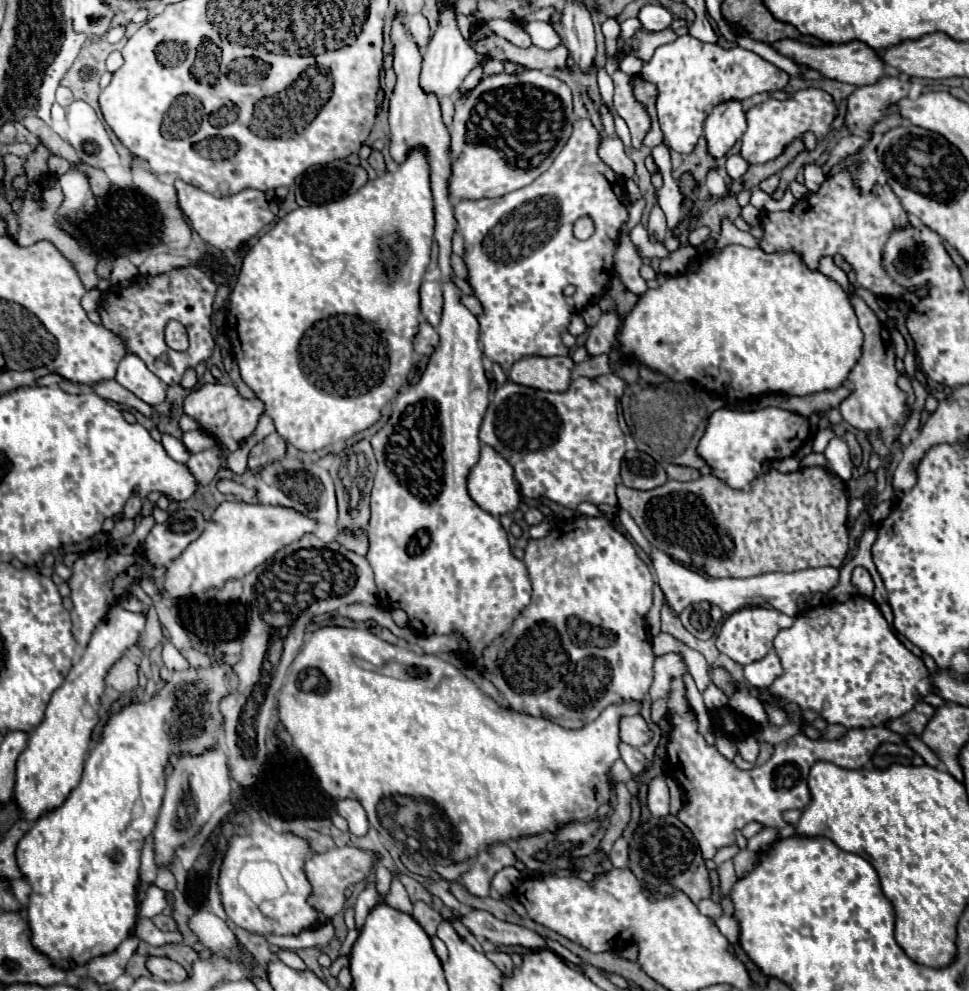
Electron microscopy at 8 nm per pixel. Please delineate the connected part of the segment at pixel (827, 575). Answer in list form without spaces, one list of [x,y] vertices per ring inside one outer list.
[[[652,548],[648,554],[652,562],[652,570],[658,578],[658,586],[662,588],[666,602],[674,608],[674,612],[682,612],[688,604],[704,602],[708,600],[714,606],[720,606],[724,614],[732,614],[742,608],[750,606],[772,606],[786,616],[794,618],[798,614],[798,596],[804,594],[814,594],[814,592],[830,592],[838,584],[838,568],[826,566],[826,568],[808,568],[792,574],[782,574],[782,572],[770,572],[770,574],[760,574],[752,578],[704,578],[702,574],[688,570],[680,562],[672,560],[668,554]]]

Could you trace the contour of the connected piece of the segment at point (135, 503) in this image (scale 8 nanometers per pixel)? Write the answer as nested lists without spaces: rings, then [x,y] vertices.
[[[134,492],[132,498],[130,498],[130,500],[126,502],[126,506],[124,506],[124,516],[126,516],[126,518],[136,518],[138,512],[140,512],[140,506],[142,506],[140,496]]]

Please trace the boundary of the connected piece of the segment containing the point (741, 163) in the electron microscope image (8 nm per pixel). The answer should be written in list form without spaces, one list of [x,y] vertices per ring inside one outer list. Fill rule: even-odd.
[[[730,156],[726,160],[726,172],[732,180],[738,180],[744,176],[744,172],[748,170],[748,162],[742,156]]]

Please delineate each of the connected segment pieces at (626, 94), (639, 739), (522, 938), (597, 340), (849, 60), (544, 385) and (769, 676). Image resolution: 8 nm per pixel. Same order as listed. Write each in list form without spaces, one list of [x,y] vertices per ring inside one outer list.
[[[616,70],[612,74],[612,80],[614,80],[614,110],[618,112],[618,116],[630,128],[632,146],[640,148],[642,146],[642,138],[644,138],[646,130],[650,128],[648,114],[644,112],[644,106],[634,100],[632,86],[630,86],[630,76],[628,74]]]
[[[640,714],[620,718],[620,740],[638,748],[650,740],[652,732]]]
[[[470,910],[470,914],[466,914],[462,918],[462,924],[476,938],[486,938],[494,944],[522,946],[522,948],[528,948],[532,952],[546,948],[546,940],[542,936],[538,936],[536,932],[532,932],[524,926],[518,926],[518,924],[502,922],[484,910]]]
[[[616,312],[602,314],[598,324],[592,326],[590,332],[588,332],[588,340],[586,340],[588,356],[594,358],[594,356],[600,356],[600,354],[608,354],[618,328],[620,328],[620,320],[618,320]]]
[[[784,38],[784,40],[776,40],[770,44],[778,54],[790,58],[792,62],[796,62],[798,66],[804,68],[812,68],[816,72],[820,72],[824,78],[830,80],[838,80],[838,82],[846,82],[846,84],[854,84],[854,86],[866,86],[876,82],[882,74],[884,74],[884,64],[880,62],[876,50],[868,48],[866,44],[854,40],[854,42],[844,42],[844,44],[806,44],[802,40],[794,40],[794,38]]]
[[[526,356],[518,360],[508,378],[514,384],[546,390],[546,392],[564,392],[570,384],[572,360],[568,356]]]
[[[770,652],[762,660],[744,666],[746,682],[752,686],[760,686],[760,688],[770,688],[772,682],[782,674],[784,674],[784,668],[776,652]]]

